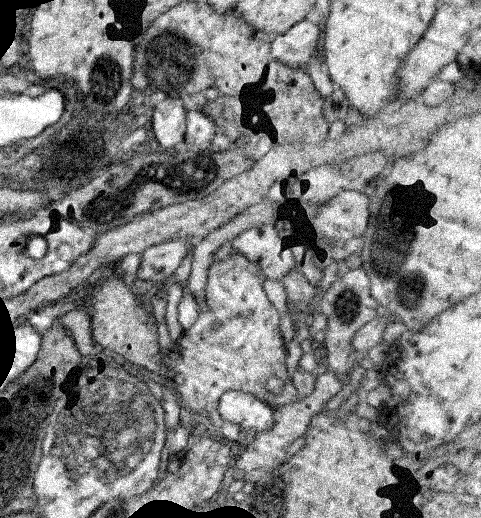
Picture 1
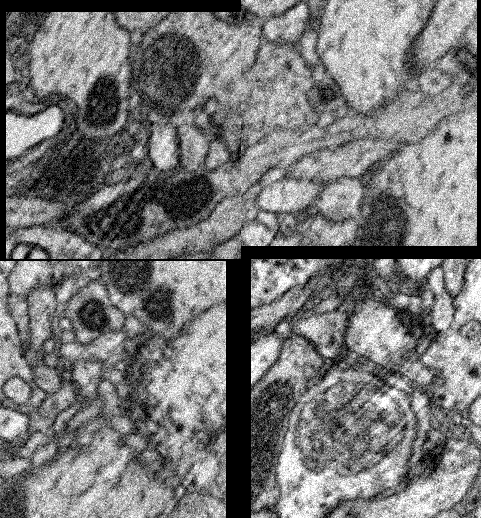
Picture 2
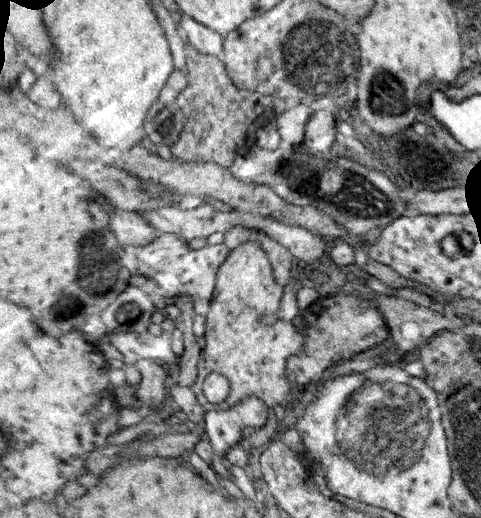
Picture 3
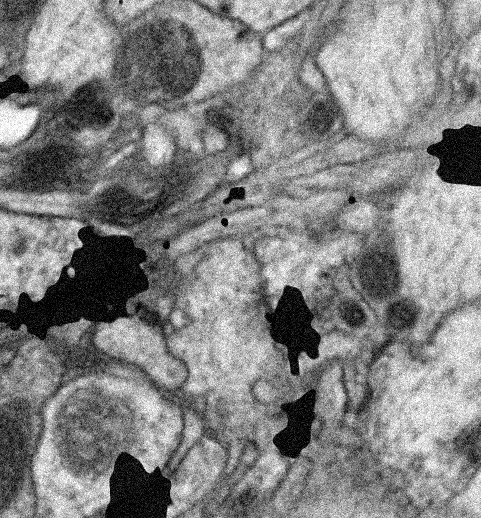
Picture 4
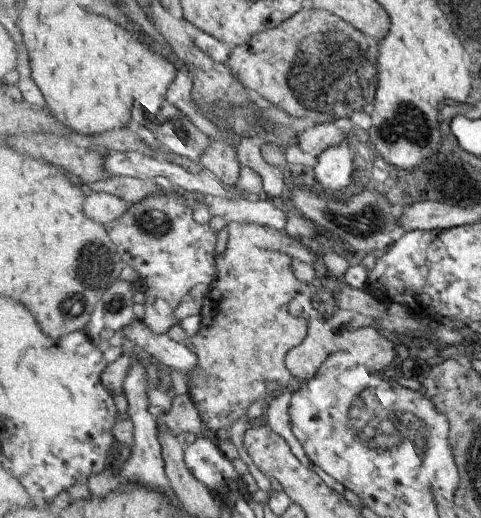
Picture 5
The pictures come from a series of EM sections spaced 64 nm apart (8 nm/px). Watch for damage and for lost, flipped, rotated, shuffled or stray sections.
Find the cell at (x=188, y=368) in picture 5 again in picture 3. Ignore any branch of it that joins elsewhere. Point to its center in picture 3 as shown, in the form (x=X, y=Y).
(x=135, y=346)

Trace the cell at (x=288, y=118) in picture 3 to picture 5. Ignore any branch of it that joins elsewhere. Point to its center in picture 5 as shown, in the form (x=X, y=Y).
(x=320, y=137)

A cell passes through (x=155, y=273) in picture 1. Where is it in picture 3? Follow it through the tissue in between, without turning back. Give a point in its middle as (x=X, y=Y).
(x=203, y=221)

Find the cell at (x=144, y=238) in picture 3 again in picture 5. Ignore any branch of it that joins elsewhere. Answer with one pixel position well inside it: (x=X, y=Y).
(x=102, y=207)

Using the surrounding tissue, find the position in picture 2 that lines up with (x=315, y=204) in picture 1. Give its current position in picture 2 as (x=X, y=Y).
(x=307, y=187)

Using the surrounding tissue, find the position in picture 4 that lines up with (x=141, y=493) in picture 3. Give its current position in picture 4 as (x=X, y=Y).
(x=349, y=501)

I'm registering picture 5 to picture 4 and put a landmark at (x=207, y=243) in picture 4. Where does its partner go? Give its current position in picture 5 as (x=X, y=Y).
(x=282, y=255)

